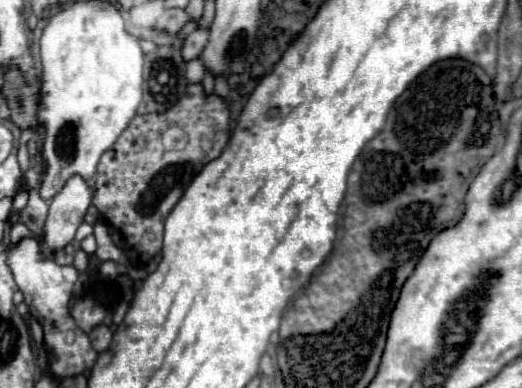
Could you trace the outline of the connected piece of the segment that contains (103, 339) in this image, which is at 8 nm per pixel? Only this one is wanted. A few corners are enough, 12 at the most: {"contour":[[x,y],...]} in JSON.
{"contour":[[98,324],[90,332],[96,352],[110,346],[112,330],[106,324]]}

